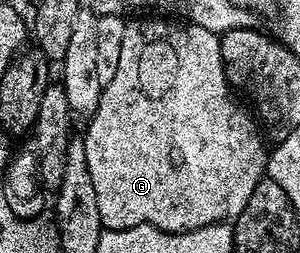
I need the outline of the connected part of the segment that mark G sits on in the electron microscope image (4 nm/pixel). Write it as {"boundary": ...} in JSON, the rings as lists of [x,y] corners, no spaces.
{"boundary":[[[153,16],[130,21],[123,32],[123,48],[119,48],[119,68],[115,68],[115,80],[111,80],[111,84],[103,87],[97,110],[88,122],[89,127],[83,131],[87,168],[91,172],[91,184],[95,184],[95,200],[99,203],[99,216],[102,227],[105,228],[154,226],[167,234],[182,234],[216,222],[228,223],[237,219],[243,208],[247,208],[247,200],[251,200],[251,192],[255,192],[255,184],[259,184],[259,180],[267,174],[266,139],[254,115],[231,93],[223,68],[221,39],[207,28],[178,24],[173,20],[158,20]]]}

